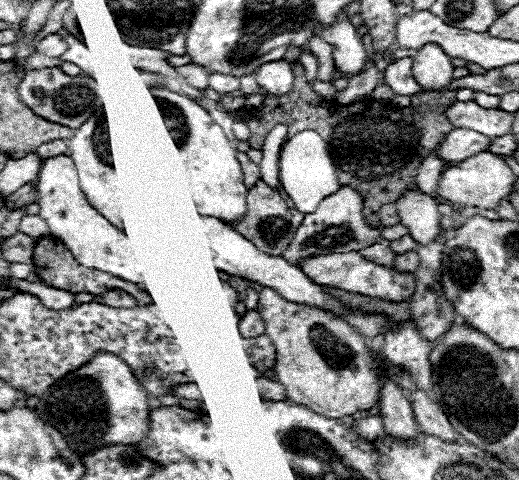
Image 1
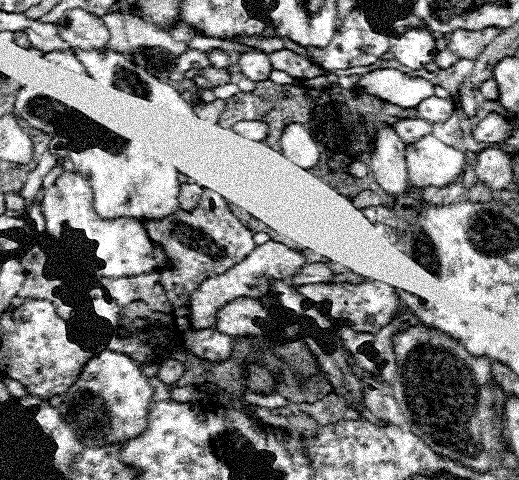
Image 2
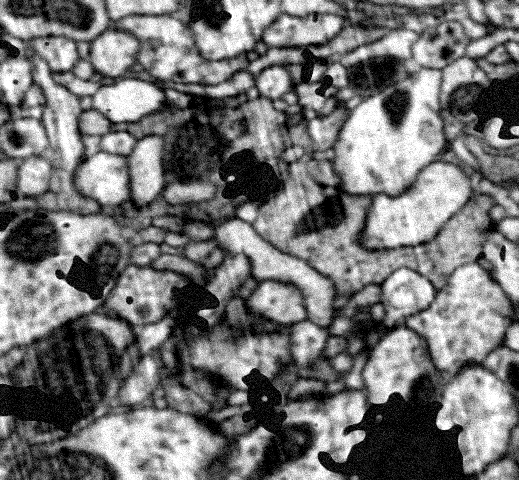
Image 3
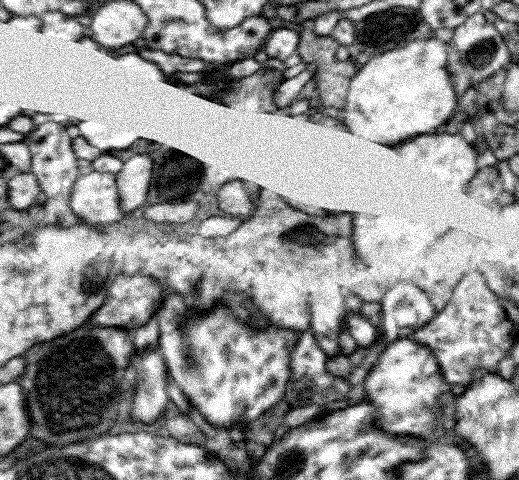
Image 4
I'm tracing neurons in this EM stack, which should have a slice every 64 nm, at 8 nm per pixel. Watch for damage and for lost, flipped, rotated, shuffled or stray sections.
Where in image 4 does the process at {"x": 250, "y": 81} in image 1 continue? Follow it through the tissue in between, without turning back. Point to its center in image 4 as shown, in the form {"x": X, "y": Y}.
{"x": 324, "y": 25}

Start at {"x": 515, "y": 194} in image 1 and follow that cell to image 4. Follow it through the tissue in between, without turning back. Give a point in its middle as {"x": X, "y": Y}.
{"x": 24, "y": 188}

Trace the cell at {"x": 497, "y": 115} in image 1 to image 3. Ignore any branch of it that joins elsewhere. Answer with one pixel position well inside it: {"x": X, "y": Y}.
{"x": 92, "y": 123}

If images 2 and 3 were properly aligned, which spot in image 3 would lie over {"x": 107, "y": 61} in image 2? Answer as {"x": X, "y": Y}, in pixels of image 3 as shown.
{"x": 419, "y": 76}

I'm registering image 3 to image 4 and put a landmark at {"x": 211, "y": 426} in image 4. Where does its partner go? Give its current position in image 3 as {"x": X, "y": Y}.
{"x": 210, "y": 392}

